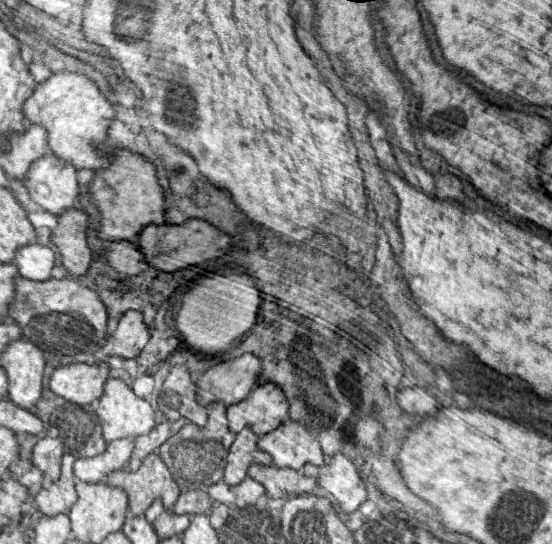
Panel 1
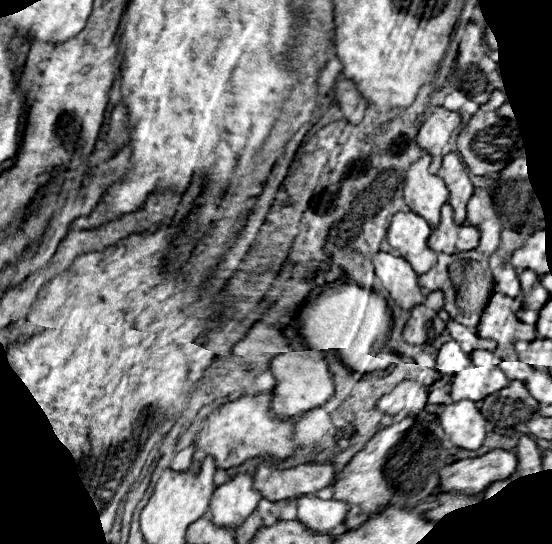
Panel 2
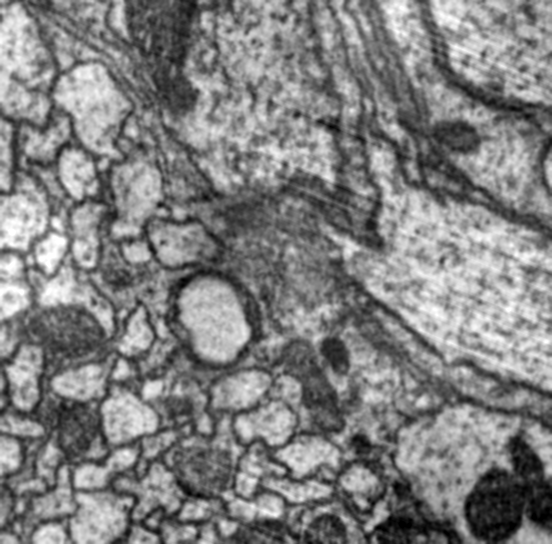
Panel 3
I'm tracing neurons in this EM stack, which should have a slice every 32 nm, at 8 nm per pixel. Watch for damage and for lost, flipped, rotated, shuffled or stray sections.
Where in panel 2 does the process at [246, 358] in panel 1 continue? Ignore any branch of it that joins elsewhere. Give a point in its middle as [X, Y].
[398, 277]

